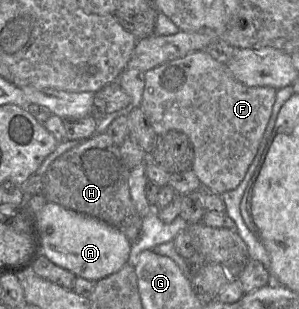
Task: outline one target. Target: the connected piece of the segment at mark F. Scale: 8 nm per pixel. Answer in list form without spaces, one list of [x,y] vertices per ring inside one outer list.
[[[201,50],[194,51],[178,59],[165,62],[155,68],[146,71],[145,87],[140,108],[157,135],[164,134],[170,130],[177,130],[185,133],[189,137],[194,149],[194,161],[191,170],[196,174],[202,185],[209,187],[218,194],[222,194],[226,191],[235,189],[243,180],[251,162],[257,153],[261,139],[268,124],[272,112],[272,107],[275,102],[276,92],[277,90],[273,87],[247,86],[237,81],[232,76],[225,63],[221,63],[215,60],[208,53]]]

